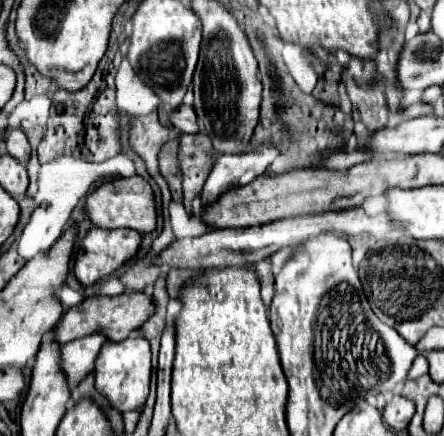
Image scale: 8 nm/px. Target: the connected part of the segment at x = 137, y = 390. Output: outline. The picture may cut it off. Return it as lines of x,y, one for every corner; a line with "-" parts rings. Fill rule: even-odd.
127,338
121,342
107,342
99,352
95,362
95,386
107,396
111,406
119,412
139,410
143,408
149,396
149,380
151,380
151,348
147,338

